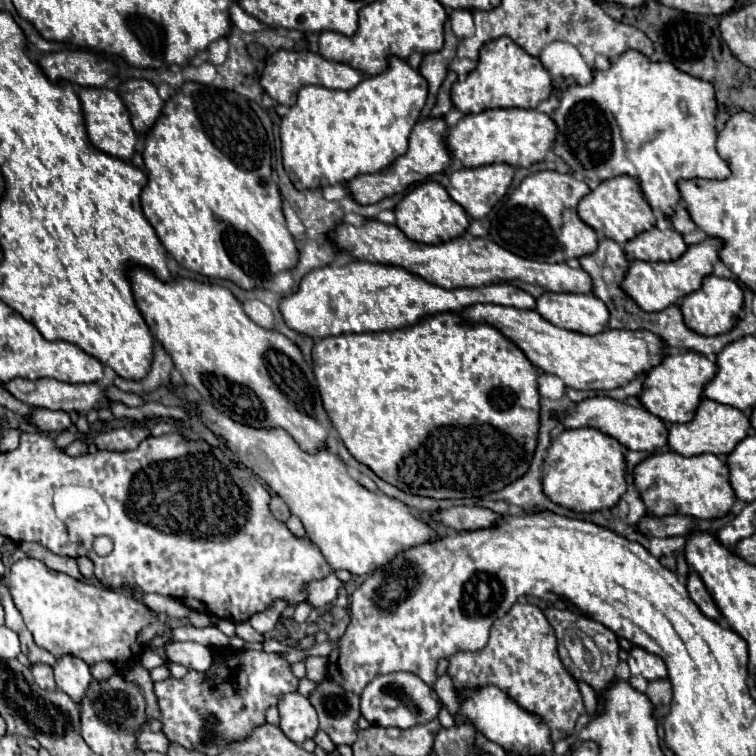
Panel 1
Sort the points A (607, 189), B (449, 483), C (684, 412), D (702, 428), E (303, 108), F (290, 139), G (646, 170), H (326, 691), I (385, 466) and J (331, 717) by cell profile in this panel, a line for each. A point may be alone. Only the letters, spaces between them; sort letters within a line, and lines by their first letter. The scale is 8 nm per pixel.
A
B I
C
D
E F
G
H J

